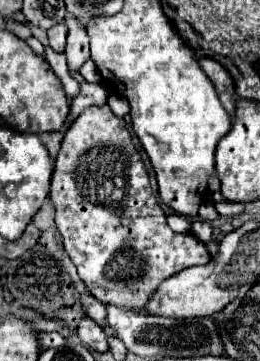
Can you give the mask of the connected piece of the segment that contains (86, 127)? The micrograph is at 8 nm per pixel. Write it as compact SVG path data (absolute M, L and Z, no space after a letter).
M107 104L103 106L103 110L85 110L71 124L71 128L67 128L61 150L57 154L49 196L55 204L55 224L63 236L65 250L71 256L77 274L85 282L87 290L101 302L111 302L119 308L133 306L133 310L139 310L149 304L163 280L189 266L207 264L211 260L207 248L197 236L177 234L169 228L167 214L163 212L151 190L141 154L133 146L123 118L113 116Z

